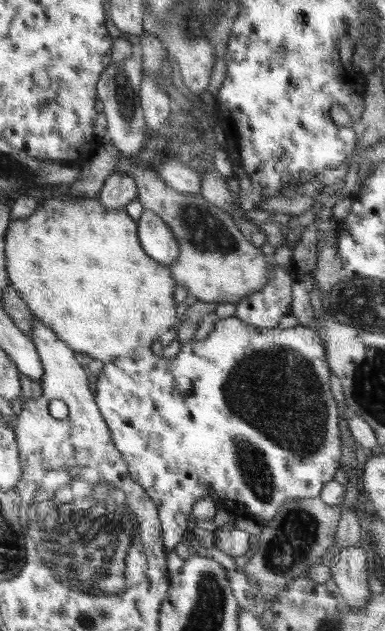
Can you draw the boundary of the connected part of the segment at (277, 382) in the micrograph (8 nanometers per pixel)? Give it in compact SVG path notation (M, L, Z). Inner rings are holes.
M235 316L219 320L214 331L203 340L192 339L181 345L180 352L172 359L164 359L154 355L150 349L140 347L133 354L124 355L118 359L108 359L104 362L104 369L97 373L97 404L104 416L105 423L112 433L114 443L118 451L121 451L123 459L128 464L129 474L148 492L151 499L157 504L157 514L161 518L162 537L166 551L173 551L186 537L187 523L192 515L192 505L209 495L214 490L213 497L218 499L226 510L244 519L253 519L262 524L272 521L277 515L278 509L284 502L296 498L319 497L322 487L334 478L334 473L341 467L340 438L340 412L338 403L331 392L330 376L332 375L327 364L324 341L318 333L308 326L297 325L292 329L274 330L256 329L250 324L237 319Z

